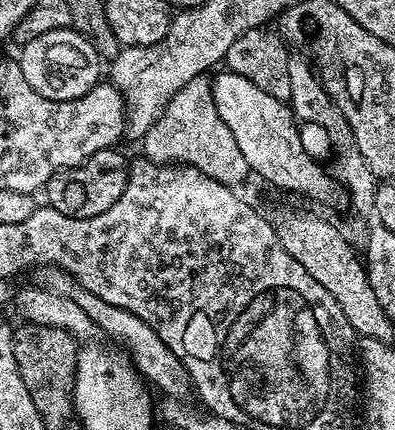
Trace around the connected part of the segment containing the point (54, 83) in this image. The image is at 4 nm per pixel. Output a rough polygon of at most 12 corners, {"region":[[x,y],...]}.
{"region":[[73,27],[45,31],[17,60],[54,101],[100,84],[101,58]]}

